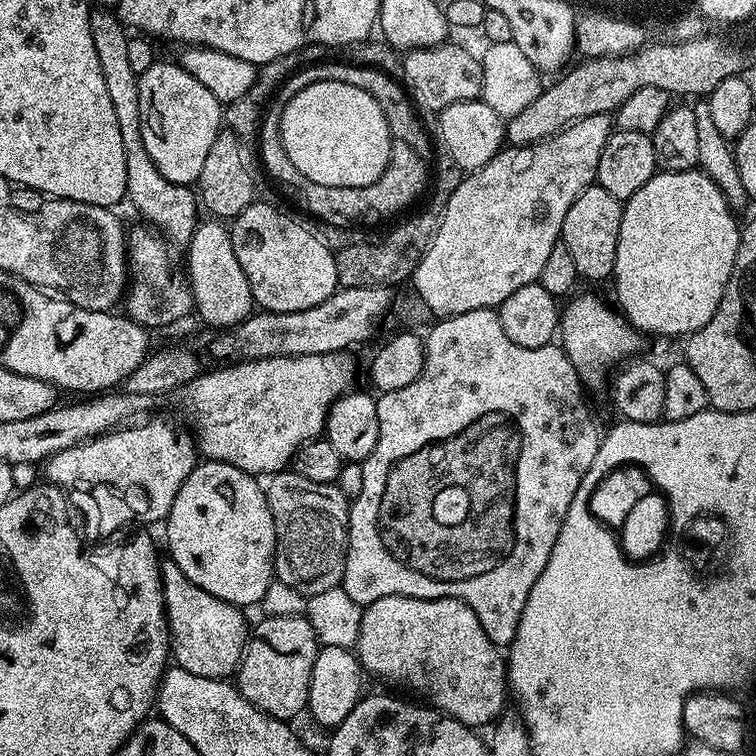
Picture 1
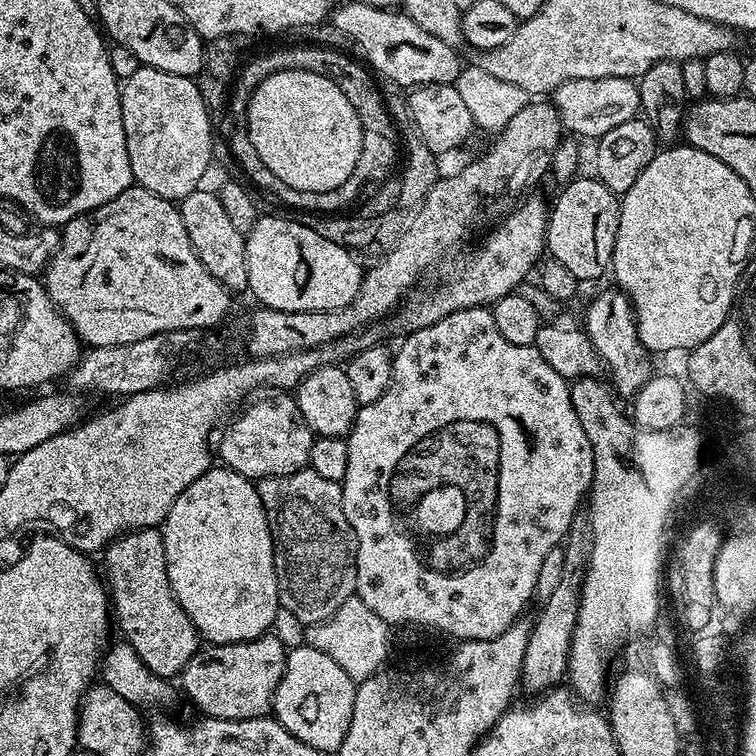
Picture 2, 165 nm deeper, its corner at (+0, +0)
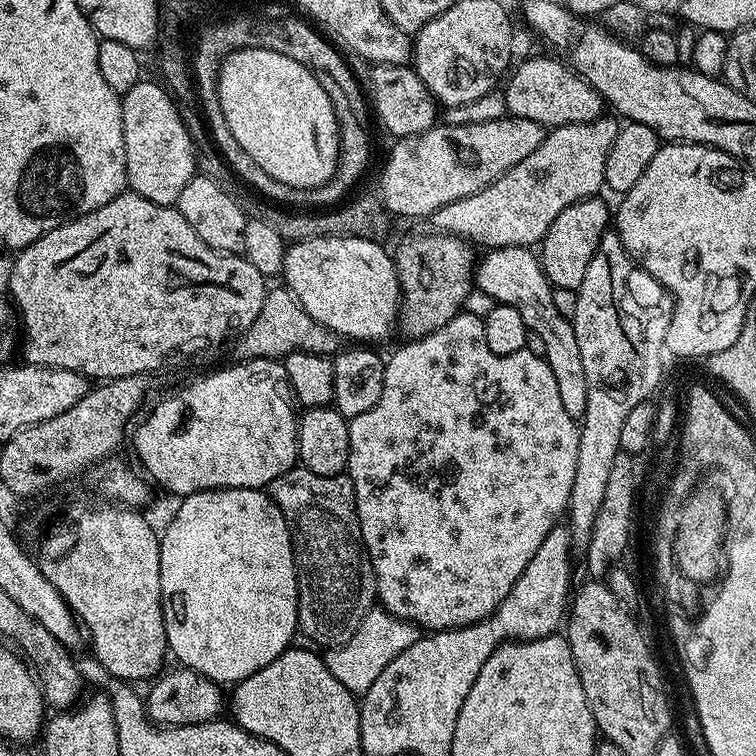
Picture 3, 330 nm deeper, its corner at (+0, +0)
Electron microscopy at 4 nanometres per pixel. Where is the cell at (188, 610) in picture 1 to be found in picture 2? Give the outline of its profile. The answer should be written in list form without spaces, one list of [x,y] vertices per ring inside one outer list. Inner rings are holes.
[[[159,527],[129,530],[103,549],[103,556],[102,576],[110,593],[110,608],[114,613],[115,623],[117,620],[124,631],[123,639],[154,674],[172,678],[183,672],[186,662],[190,662],[190,658],[201,647],[202,637],[168,586],[163,531]]]

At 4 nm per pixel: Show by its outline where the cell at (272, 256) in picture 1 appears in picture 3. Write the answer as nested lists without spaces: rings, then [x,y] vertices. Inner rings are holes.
[[[326,236],[314,237],[309,240],[297,240],[289,243],[284,250],[284,271],[282,273],[283,283],[295,294],[298,302],[302,302],[302,306],[306,310],[306,314],[310,314],[310,318],[314,318],[318,322],[322,322],[322,326],[326,326],[329,332],[338,333],[341,338],[350,339],[352,342],[376,342],[372,340],[384,340],[398,324],[398,313],[400,310],[400,283],[398,282],[398,274],[396,273],[396,262],[391,251],[388,252],[380,244],[375,244],[375,239],[360,236]]]

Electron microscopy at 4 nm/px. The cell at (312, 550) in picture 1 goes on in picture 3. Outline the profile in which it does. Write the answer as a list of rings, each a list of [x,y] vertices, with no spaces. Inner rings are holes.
[[[297,466],[291,468],[286,474],[282,474],[278,478],[274,478],[274,482],[268,485],[266,489],[269,496],[276,501],[276,505],[282,510],[282,514],[288,523],[288,529],[292,535],[292,553],[296,559],[296,581],[298,582],[298,628],[301,633],[305,632],[313,645],[319,646],[321,649],[327,650],[337,648],[346,642],[350,642],[350,638],[354,638],[354,630],[358,630],[358,626],[362,622],[362,618],[377,603],[376,595],[376,575],[372,569],[372,563],[368,557],[368,552],[364,548],[364,539],[362,538],[362,530],[358,522],[358,514],[356,513],[356,495],[354,494],[354,486],[352,479],[347,474],[338,476],[323,476],[322,474],[314,474],[309,468]]]

